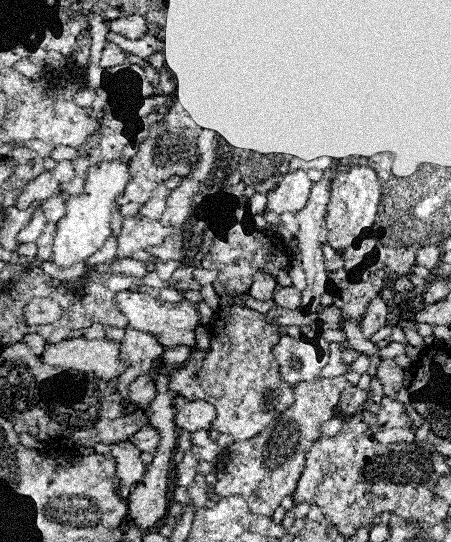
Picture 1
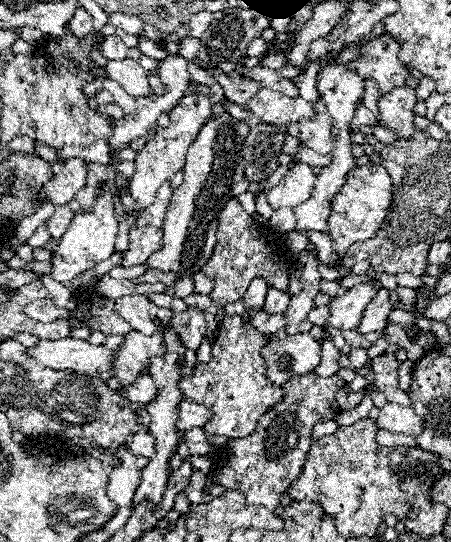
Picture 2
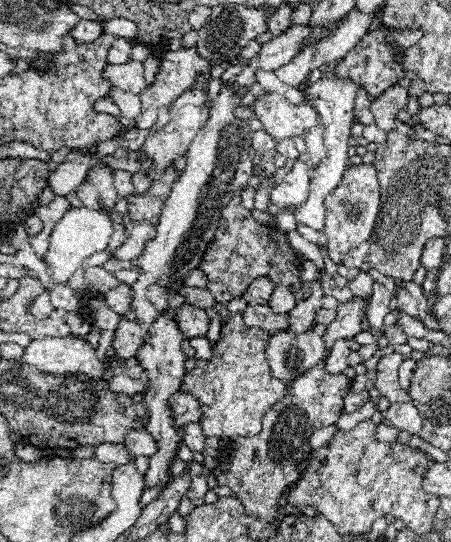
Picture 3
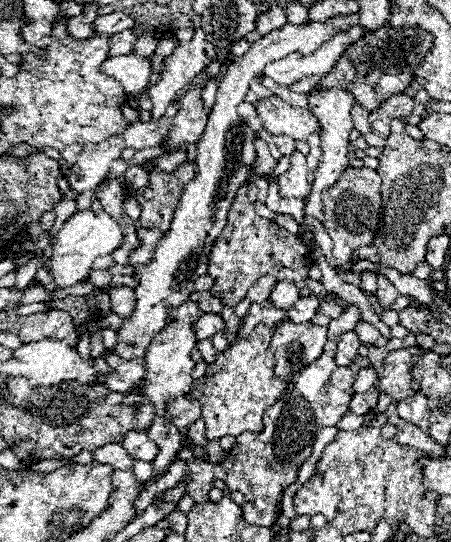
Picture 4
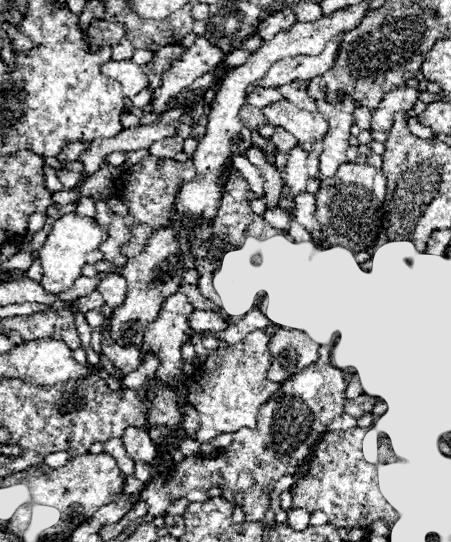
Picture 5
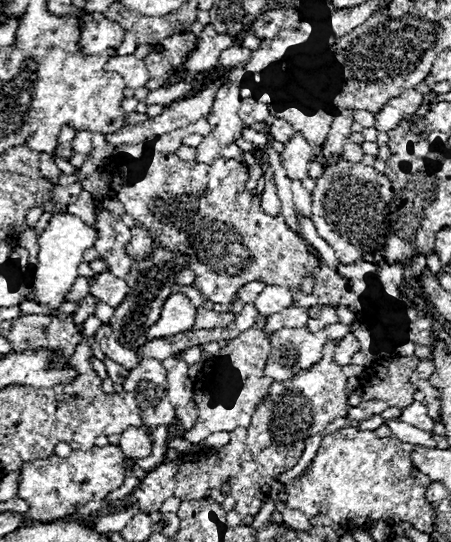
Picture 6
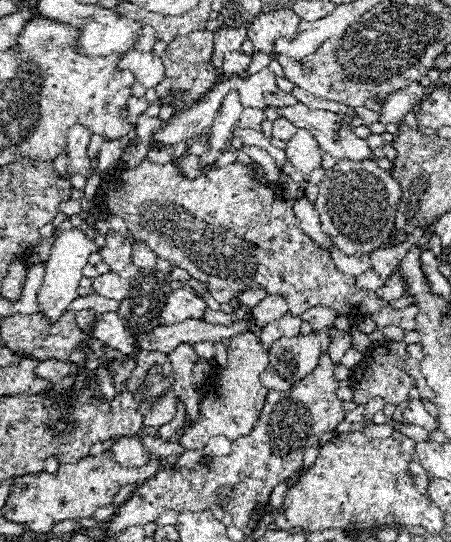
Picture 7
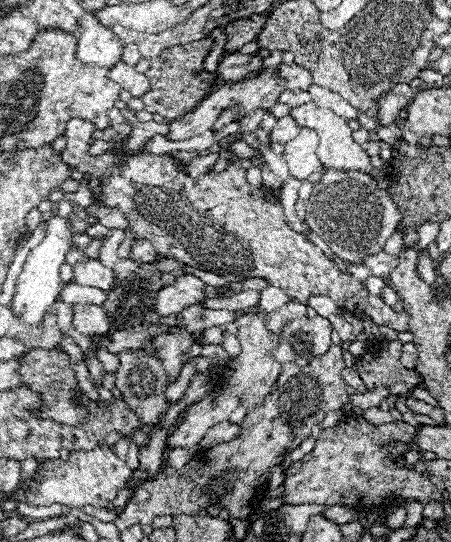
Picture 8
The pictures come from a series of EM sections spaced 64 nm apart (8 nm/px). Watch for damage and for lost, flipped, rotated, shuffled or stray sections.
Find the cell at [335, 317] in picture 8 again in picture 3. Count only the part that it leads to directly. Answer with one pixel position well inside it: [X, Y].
[337, 362]

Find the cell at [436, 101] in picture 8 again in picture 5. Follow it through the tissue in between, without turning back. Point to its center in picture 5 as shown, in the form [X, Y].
[449, 119]

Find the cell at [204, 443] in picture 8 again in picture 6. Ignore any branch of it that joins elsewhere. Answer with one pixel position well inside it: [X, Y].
[217, 440]

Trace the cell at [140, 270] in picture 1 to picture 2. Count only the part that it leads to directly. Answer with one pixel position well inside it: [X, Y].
[118, 274]

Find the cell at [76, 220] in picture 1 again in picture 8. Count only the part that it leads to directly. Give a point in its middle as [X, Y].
[38, 286]

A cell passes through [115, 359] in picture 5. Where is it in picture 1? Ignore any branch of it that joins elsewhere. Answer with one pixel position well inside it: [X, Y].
[143, 391]

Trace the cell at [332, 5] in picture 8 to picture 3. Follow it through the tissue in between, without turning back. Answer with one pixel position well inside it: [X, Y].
[302, 14]

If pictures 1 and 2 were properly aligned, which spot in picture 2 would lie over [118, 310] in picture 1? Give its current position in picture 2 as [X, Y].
[124, 316]

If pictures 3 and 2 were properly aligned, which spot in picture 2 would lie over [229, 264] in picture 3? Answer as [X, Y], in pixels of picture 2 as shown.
[227, 268]

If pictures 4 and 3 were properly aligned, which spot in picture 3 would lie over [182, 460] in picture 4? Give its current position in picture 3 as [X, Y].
[178, 461]

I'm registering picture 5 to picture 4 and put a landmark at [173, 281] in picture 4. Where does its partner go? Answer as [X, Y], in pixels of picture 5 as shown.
[163, 273]

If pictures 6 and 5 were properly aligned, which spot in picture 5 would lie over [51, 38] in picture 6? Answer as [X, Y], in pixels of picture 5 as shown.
[50, 35]

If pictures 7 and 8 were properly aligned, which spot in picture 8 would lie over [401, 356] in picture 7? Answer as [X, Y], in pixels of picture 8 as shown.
[399, 356]

